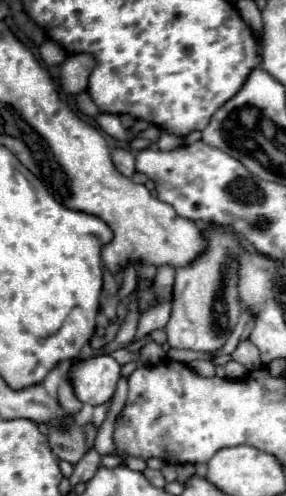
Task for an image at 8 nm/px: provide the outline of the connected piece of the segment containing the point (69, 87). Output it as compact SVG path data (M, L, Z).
M72 54L60 66L60 84L66 94L78 94L88 88L88 76L96 60L92 54Z

